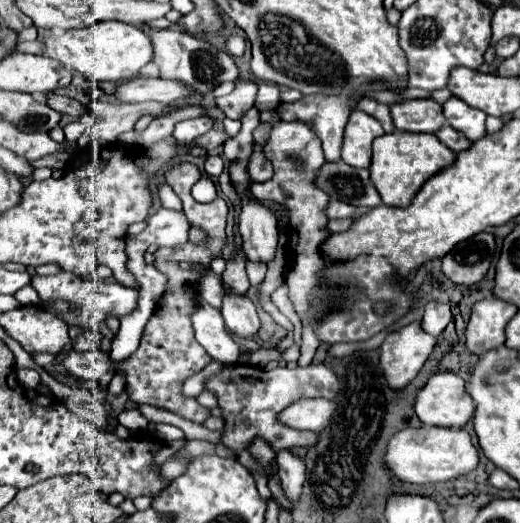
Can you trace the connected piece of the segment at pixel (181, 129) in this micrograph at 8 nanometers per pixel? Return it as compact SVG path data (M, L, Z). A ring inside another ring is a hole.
M199 116L199 118L191 118L191 120L183 120L175 124L175 132L173 136L191 152L191 154L205 154L205 150L193 148L191 140L197 136L203 136L205 132L209 132L213 128L213 118L211 116Z

